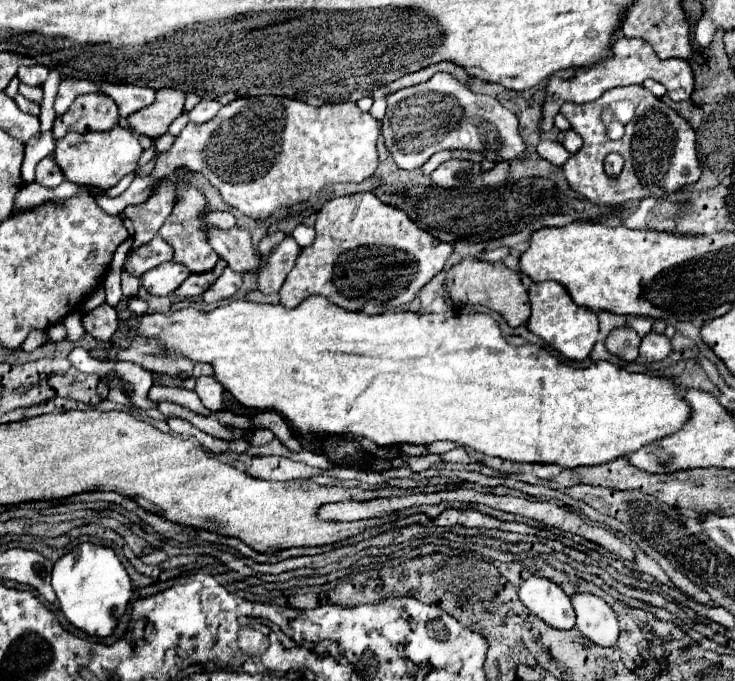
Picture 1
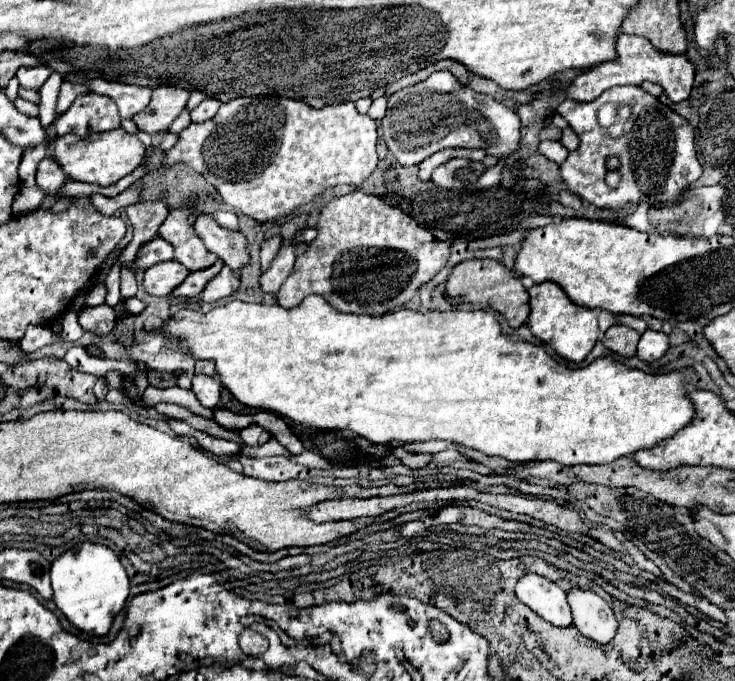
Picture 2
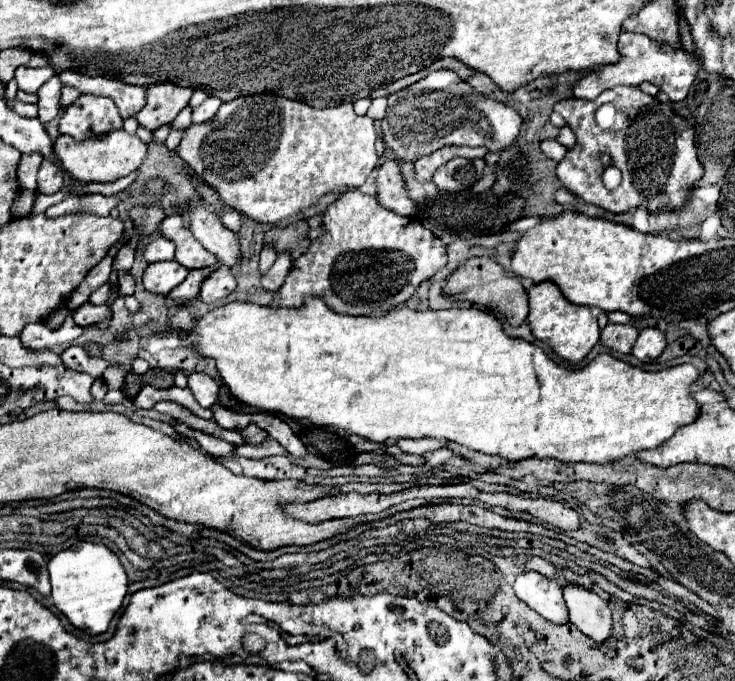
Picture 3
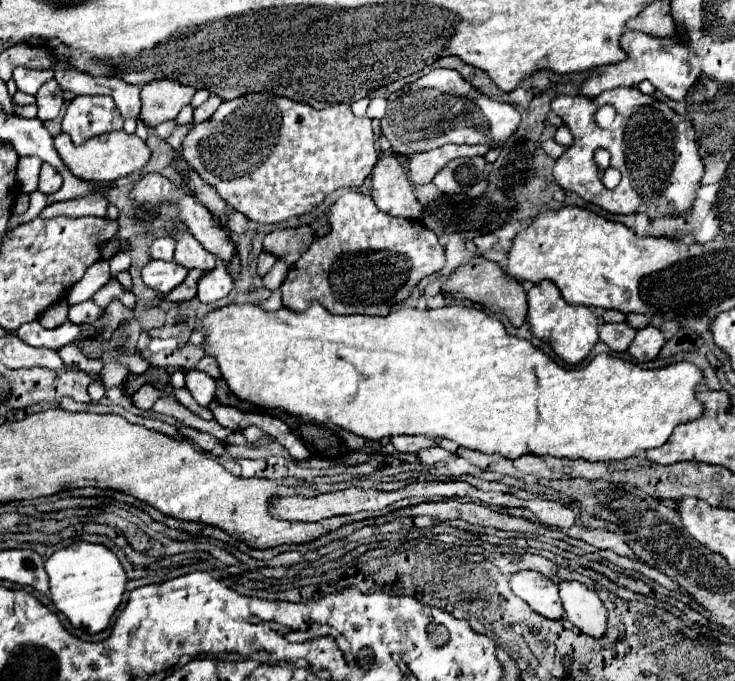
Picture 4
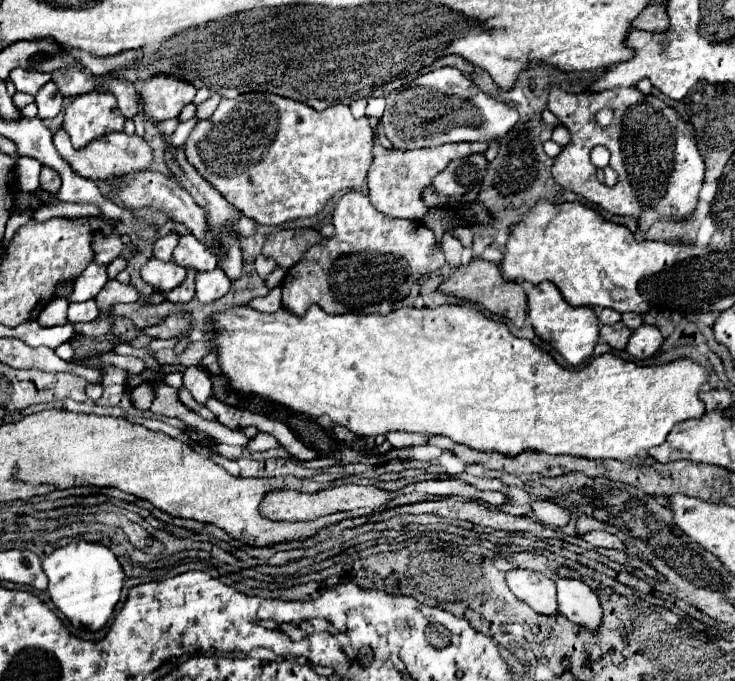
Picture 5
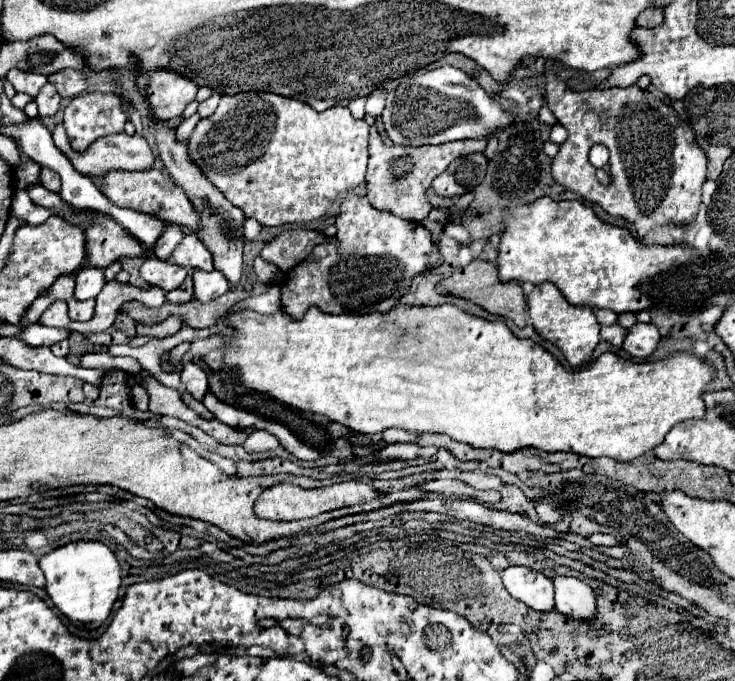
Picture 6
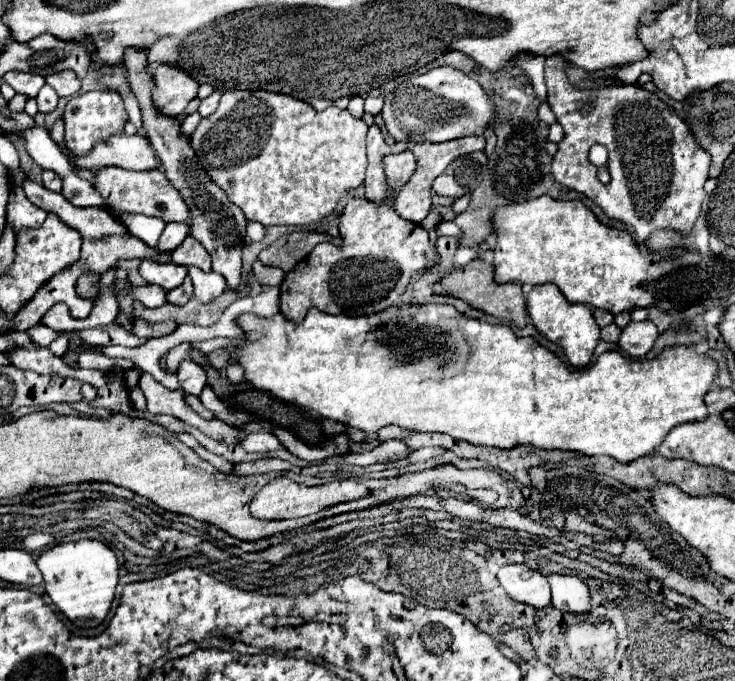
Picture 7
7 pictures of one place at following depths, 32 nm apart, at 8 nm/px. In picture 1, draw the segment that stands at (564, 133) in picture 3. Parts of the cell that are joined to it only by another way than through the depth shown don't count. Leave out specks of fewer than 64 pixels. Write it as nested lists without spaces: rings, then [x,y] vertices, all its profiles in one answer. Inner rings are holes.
[[[568,130],[568,132],[566,132],[566,140],[564,140],[564,148],[566,148],[570,154],[576,154],[576,152],[582,148],[582,138],[580,138],[574,130]]]

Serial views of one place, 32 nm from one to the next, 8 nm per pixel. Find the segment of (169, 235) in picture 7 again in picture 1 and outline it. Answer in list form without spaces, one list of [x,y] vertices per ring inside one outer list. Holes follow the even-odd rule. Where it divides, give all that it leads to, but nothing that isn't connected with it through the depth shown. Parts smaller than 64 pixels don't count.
[[[156,236],[148,244],[142,244],[138,250],[130,250],[122,270],[132,276],[142,276],[144,272],[156,268],[158,264],[170,260],[172,260],[172,246],[166,244],[160,236]]]

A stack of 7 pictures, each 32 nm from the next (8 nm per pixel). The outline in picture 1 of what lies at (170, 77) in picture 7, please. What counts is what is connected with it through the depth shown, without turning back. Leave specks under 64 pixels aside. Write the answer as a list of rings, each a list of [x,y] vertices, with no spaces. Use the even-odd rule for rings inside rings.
[[[172,88],[160,90],[156,94],[156,104],[144,110],[138,110],[126,118],[130,124],[130,130],[150,138],[158,138],[166,134],[168,126],[182,114],[184,100],[186,100],[186,94],[180,90],[172,90]]]

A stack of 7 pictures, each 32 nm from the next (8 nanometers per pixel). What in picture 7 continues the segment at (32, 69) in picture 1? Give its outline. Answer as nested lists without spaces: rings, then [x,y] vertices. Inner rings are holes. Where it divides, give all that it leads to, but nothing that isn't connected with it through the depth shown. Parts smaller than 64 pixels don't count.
[[[16,70],[4,74],[2,80],[8,82],[18,94],[26,94],[26,96],[30,96],[30,98],[36,98],[36,96],[38,96],[38,90],[46,84],[44,76],[26,74],[26,72],[16,72]]]

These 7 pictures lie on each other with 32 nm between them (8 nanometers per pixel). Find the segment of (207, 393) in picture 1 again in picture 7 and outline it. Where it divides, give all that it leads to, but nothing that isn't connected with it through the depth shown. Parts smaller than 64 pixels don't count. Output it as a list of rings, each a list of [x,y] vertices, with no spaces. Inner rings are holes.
[[[182,360],[178,366],[178,378],[180,378],[180,388],[186,394],[200,396],[204,386],[206,386],[206,372],[192,360]]]

